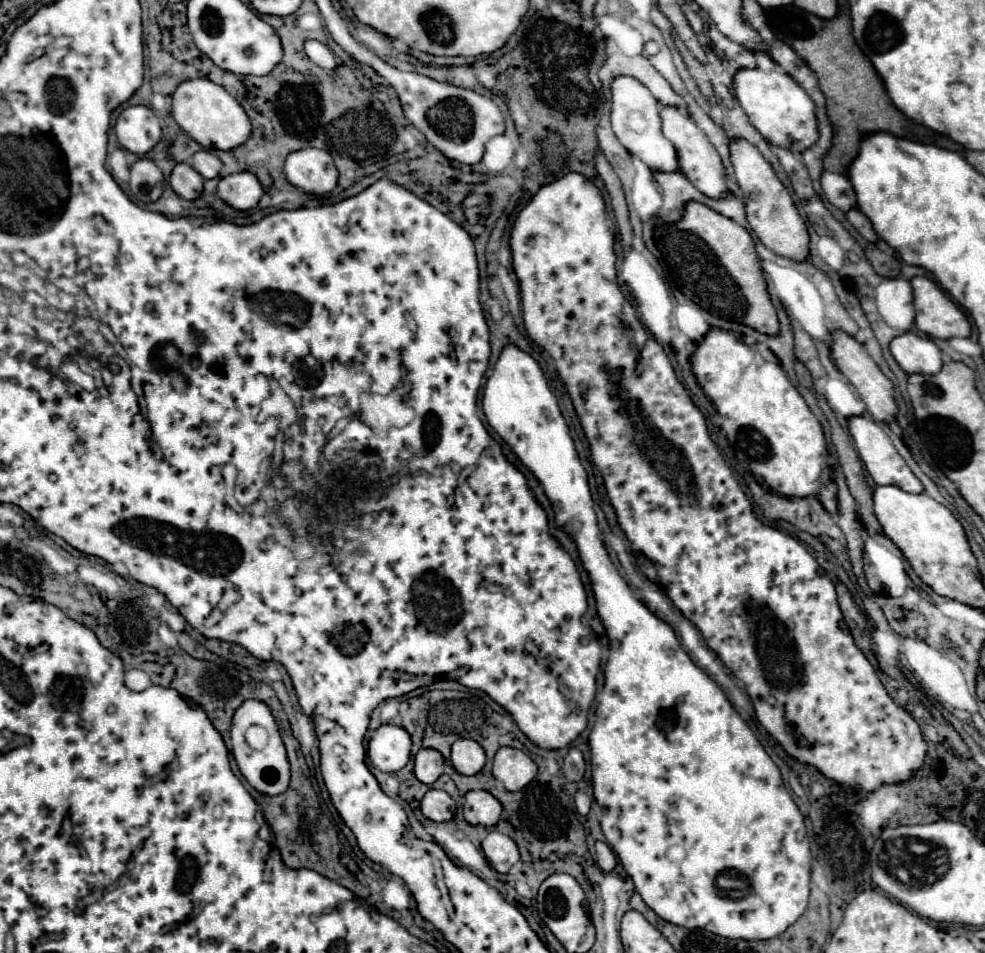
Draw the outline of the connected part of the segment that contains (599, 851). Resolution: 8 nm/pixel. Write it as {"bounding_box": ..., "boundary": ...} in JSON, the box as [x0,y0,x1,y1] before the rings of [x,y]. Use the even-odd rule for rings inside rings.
{"bounding_box":[595,841,617,873],"boundary":[[[597,841],[597,843],[595,843],[595,861],[597,861],[597,865],[599,865],[603,871],[607,871],[607,873],[613,871],[615,865],[617,865],[617,859],[615,859],[613,851],[611,851],[609,845],[603,843],[603,841]]]}

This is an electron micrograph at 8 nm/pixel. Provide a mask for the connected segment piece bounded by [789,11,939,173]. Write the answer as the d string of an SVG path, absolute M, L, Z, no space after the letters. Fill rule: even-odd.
M839 11L823 29L821 35L809 37L809 39L793 39L789 41L793 51L805 59L809 69L819 79L819 89L825 95L827 101L827 117L833 125L833 145L823 157L823 165L827 171L845 173L847 165L853 161L859 149L859 141L867 133L875 131L889 131L897 137L919 141L919 143L937 143L937 133L929 131L927 127L921 127L913 121L909 121L887 97L881 77L877 75L871 61L863 55L863 51L857 47L851 35L849 27L849 15L845 11ZM831 39L831 49L829 49ZM865 65L865 71L863 71Z

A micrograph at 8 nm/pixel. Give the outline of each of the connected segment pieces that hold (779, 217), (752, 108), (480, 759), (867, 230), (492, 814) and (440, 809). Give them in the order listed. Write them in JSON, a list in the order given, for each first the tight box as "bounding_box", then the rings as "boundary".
[{"bounding_box":[729,139,809,261],"boundary":[[[743,139],[731,141],[729,149],[731,149],[731,163],[735,167],[735,177],[737,177],[737,183],[741,187],[743,199],[745,199],[747,221],[749,221],[751,229],[757,233],[759,241],[767,249],[775,251],[777,255],[783,255],[783,257],[789,257],[795,261],[807,259],[809,235],[807,235],[805,223],[799,217],[791,195],[787,193],[783,183],[773,173],[771,165],[763,159],[763,155],[757,151],[757,147],[753,147],[751,143],[747,143]]]},{"bounding_box":[733,69,817,153],"boundary":[[[737,69],[733,75],[733,91],[747,113],[751,125],[773,145],[789,149],[793,153],[801,153],[817,141],[817,119],[815,119],[815,103],[803,91],[799,83],[795,83],[785,71],[773,69]]]},{"bounding_box":[451,739,485,775],"boundary":[[[457,739],[451,747],[451,763],[461,775],[477,775],[485,765],[485,751],[473,739]]]},{"bounding_box":[845,209,877,243],"boundary":[[[849,209],[849,211],[845,213],[845,217],[849,219],[849,223],[851,223],[867,241],[871,241],[871,243],[877,241],[877,235],[875,235],[875,231],[873,231],[873,227],[871,227],[871,221],[869,221],[861,211]]]},{"bounding_box":[463,791,501,827],"boundary":[[[469,791],[465,795],[463,817],[469,825],[493,827],[501,815],[501,803],[487,791]]]},{"bounding_box":[421,789,455,821],"boundary":[[[429,789],[421,799],[421,813],[431,821],[449,821],[455,815],[455,801],[439,789]]]}]

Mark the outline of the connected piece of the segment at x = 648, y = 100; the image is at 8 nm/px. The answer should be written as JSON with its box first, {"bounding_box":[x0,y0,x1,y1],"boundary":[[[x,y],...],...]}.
{"bounding_box":[611,75,679,171],"boundary":[[[629,75],[615,77],[611,83],[611,93],[613,93],[611,95],[611,101],[613,101],[611,103],[611,125],[621,145],[629,153],[637,155],[649,169],[677,171],[679,163],[677,163],[675,147],[661,133],[661,117],[659,117],[661,103],[649,93],[645,85],[641,85],[635,77],[629,77]]]}

